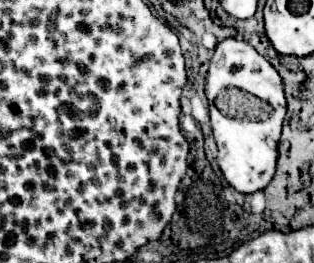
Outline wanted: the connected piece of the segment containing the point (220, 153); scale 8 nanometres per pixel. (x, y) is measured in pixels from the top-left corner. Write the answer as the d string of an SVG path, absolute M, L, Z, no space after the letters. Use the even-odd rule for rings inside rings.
M227 38L217 44L205 82L211 108L211 128L217 144L217 164L225 180L241 194L263 190L275 176L277 144L287 112L279 72L247 42ZM255 96L255 98L249 98Z

